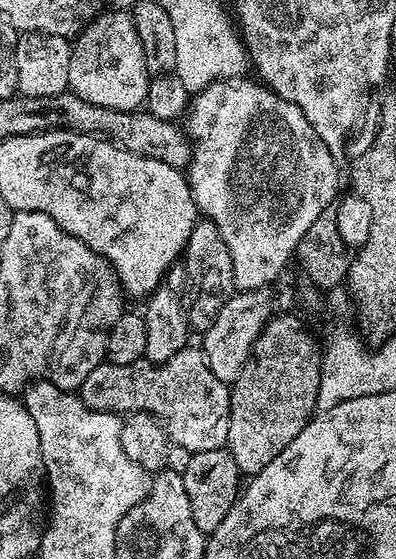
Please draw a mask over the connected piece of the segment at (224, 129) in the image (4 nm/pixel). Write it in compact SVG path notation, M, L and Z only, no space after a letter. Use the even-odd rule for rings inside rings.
M246 78L221 79L197 92L189 100L188 110L184 115L184 120L186 119L184 130L193 144L193 155L188 166L190 192L199 212L205 218L212 220L216 229L220 229L220 237L224 237L224 245L228 245L228 253L232 253L235 288L238 291L262 291L289 263L291 266L300 245L300 237L304 237L304 233L308 233L312 221L316 221L316 217L320 217L320 213L331 210L330 202L338 195L339 160L331 154L328 147L324 145L324 141L320 141L320 137L316 137L316 129L312 129L312 125L308 125L308 117L304 117L304 113L300 113L296 104L292 101L284 101L284 97L280 97L261 82L255 81L253 78L251 78L252 80Z

